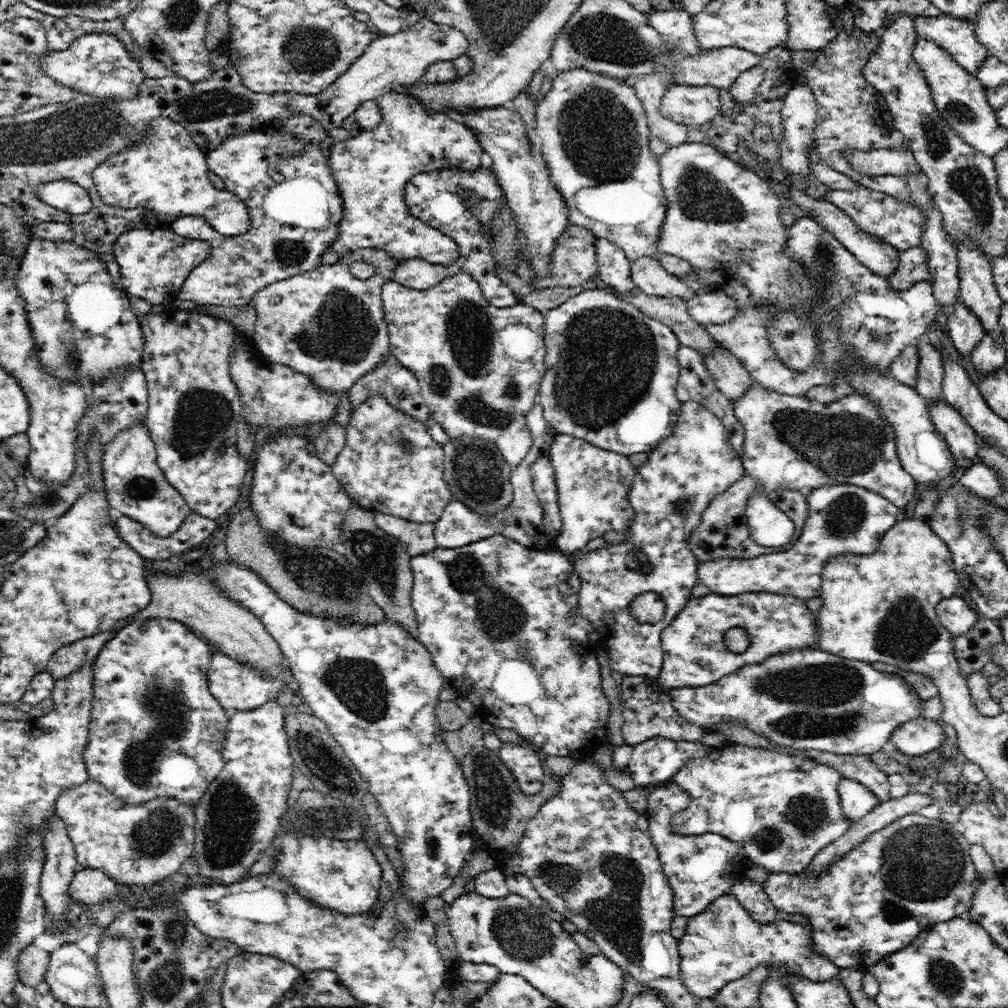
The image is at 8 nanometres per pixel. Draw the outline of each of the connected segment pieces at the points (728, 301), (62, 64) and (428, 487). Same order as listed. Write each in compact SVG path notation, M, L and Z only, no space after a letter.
M724 290L704 292L687 303L689 316L702 326L730 322L738 312L737 308L736 301L728 297Z
M92 33L75 38L66 50L46 52L40 58L40 67L46 75L76 92L119 101L137 95L140 84L145 80L137 60L138 56L128 54L122 41L114 36Z
M382 395L369 396L361 405L350 409L344 448L331 469L350 498L373 513L391 514L412 522L436 522L453 496L443 477L443 445L434 441L427 426L393 407Z

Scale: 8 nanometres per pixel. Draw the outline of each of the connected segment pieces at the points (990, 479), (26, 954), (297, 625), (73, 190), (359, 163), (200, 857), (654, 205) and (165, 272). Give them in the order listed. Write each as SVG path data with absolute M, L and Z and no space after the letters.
M977 461L965 464L965 472L959 483L979 498L999 500L1002 496L1003 488L995 470Z
M28 945L23 951L20 951L17 958L19 981L26 986L36 987L38 982L45 980L50 957L51 955L46 950L36 945Z
M213 560L213 565L206 571L208 571L210 577L214 579L214 583L222 589L224 595L238 603L242 603L242 607L250 609L250 612L254 613L254 615L262 621L265 629L276 639L276 642L279 644L285 656L286 663L291 669L291 674L296 680L297 693L301 693L304 700L308 702L308 706L310 706L310 710L313 712L312 714L326 723L330 734L332 734L338 741L338 744L344 749L346 756L357 767L362 778L368 781L370 794L374 795L374 798L378 801L378 805L382 807L386 818L389 820L389 824L393 828L394 833L398 836L399 845L396 846L396 848L402 855L402 860L405 863L404 871L399 875L399 890L402 896L406 896L409 902L423 907L426 904L426 900L432 898L432 896L442 896L442 892L452 886L454 879L458 877L460 870L465 866L465 860L474 848L476 837L474 835L471 812L469 810L471 802L470 787L465 780L463 769L458 765L456 757L450 752L444 739L440 737L440 734L442 734L444 730L442 725L438 722L438 717L436 717L436 708L438 708L439 704L438 696L442 687L445 686L446 680L435 667L432 655L417 638L414 638L401 626L398 626L395 622L391 622L390 620L382 620L382 622L378 622L378 624L362 624L361 622L351 622L347 617L334 620L333 618L312 616L311 614L308 615L306 612L298 612L296 608L292 608L286 601L281 600L256 572L234 565L234 568L236 568L234 574L228 574L224 562L226 562L226 560L218 562Z
M50 180L36 188L38 199L70 214L86 214L92 208L92 199L85 188L71 180Z
M404 90L386 92L378 104L382 120L376 128L371 131L361 130L358 136L351 136L328 146L328 160L332 169L330 174L336 179L338 190L342 193L342 220L338 224L338 238L334 240L331 248L340 258L358 249L371 248L386 251L398 262L420 257L432 264L454 264L458 260L458 245L446 234L411 216L404 202L406 183L412 176L422 172L448 168L457 168L460 172L474 172L482 164L480 156L484 149L470 125L462 119L446 112L429 112Z
M268 701L261 707L249 711L234 711L228 714L229 721L227 724L226 740L224 741L222 749L224 768L222 768L222 772L218 774L218 778L208 786L208 790L206 790L203 798L196 804L195 808L195 845L191 856L194 857L195 861L198 863L199 876L208 878L211 884L213 884L214 881L219 881L220 885L228 886L228 884L234 884L240 881L240 878L246 876L246 872L248 872L248 870L252 868L252 864L258 860L258 856L273 844L275 837L283 830L284 822L282 816L284 816L286 810L289 809L289 796L292 796L291 785L295 768L295 763L289 751L288 735L284 730L286 712L287 710L276 701Z
M570 68L570 70L558 72L558 74L554 76L552 89L548 91L544 99L537 104L535 115L535 129L540 135L540 138L542 138L540 150L542 151L542 155L544 155L544 159L546 159L546 166L550 169L552 182L556 184L558 191L562 193L562 198L566 201L566 207L568 207L569 212L569 222L576 226L590 229L597 239L605 238L610 242L616 243L618 247L624 249L630 262L640 258L642 255L648 256L653 254L654 258L662 265L662 268L670 274L674 274L678 277L688 275L691 265L687 260L674 254L664 254L664 252L657 252L655 250L657 238L659 237L661 226L665 219L667 198L661 185L659 163L656 162L656 157L654 157L650 151L650 147L648 147L651 136L649 134L647 116L645 115L644 108L642 108L640 99L636 96L634 88L618 78L612 78L611 76L598 74L596 72L588 72L584 68Z
M132 229L122 233L113 244L114 260L122 273L119 282L126 298L138 296L149 304L165 306L179 298L186 277L197 264L207 260L211 250L210 243L180 236L171 229Z

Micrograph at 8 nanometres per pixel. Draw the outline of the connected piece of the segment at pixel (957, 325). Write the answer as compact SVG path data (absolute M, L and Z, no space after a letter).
M960 301L954 304L954 313L948 318L948 327L954 347L968 361L981 338L986 335L983 323L970 307Z

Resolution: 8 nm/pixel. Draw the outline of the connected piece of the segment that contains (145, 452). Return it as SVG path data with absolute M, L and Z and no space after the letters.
M132 424L103 446L103 480L109 506L143 524L151 534L166 538L180 528L192 510L166 480L157 464L157 450L145 424Z

